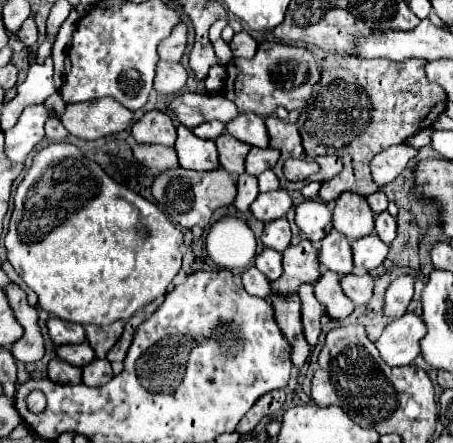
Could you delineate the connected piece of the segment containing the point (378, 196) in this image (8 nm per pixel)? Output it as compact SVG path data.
M375 191L373 195L369 195L369 197L367 197L367 203L369 203L369 207L373 209L373 213L375 213L375 215L379 215L379 213L387 211L389 199L387 199L387 195L385 195L383 191Z

